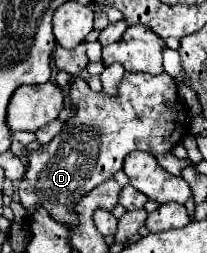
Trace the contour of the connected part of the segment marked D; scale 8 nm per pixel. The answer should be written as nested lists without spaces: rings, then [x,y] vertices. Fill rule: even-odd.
[[[142,72],[124,74],[118,92],[120,96],[114,100],[104,92],[92,92],[84,78],[72,82],[70,98],[78,106],[76,116],[64,122],[60,134],[50,144],[28,154],[26,176],[18,186],[20,202],[30,218],[34,208],[42,206],[66,226],[76,226],[74,202],[122,170],[126,154],[142,150],[158,156],[170,152],[188,134],[188,110],[182,106],[176,84],[166,72],[158,76]]]

